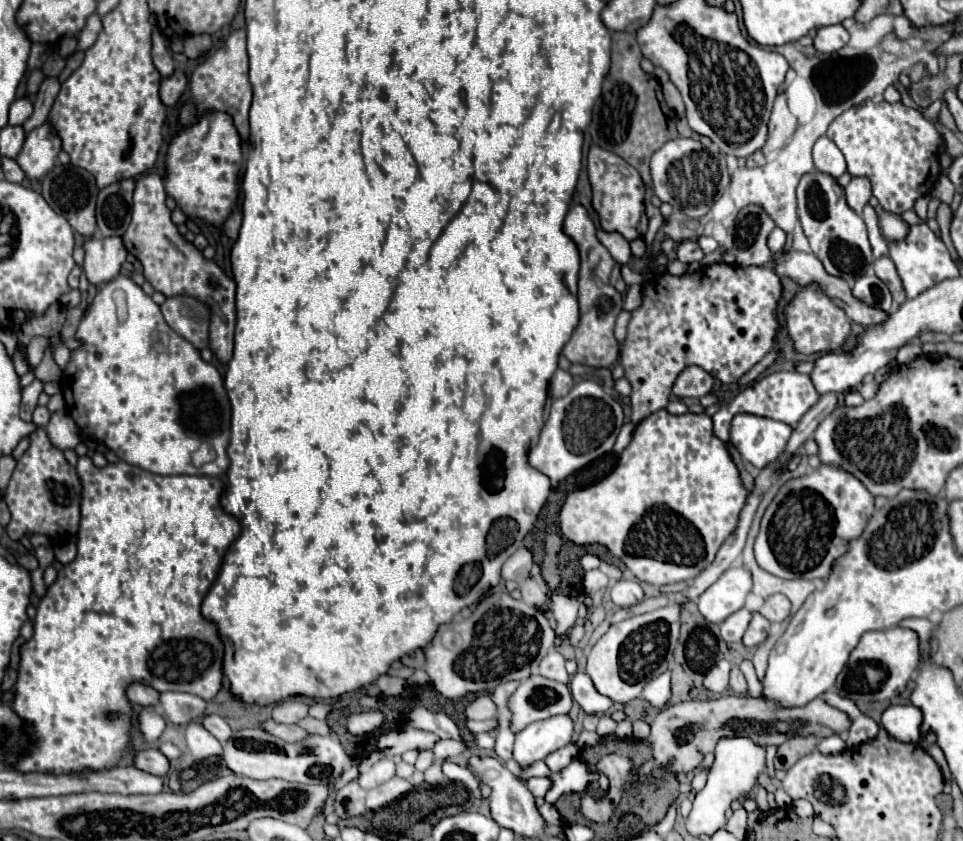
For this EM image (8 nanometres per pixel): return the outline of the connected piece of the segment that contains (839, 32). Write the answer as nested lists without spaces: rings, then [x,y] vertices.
[[[842,25],[822,27],[818,29],[818,35],[814,37],[814,49],[818,53],[836,53],[846,43],[848,43],[848,31]]]

